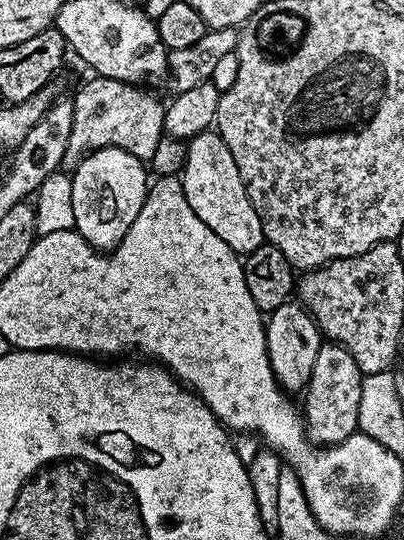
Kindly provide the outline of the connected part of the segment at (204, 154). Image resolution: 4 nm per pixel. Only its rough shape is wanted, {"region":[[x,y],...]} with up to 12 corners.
{"region":[[218,132],[190,138],[185,199],[235,254],[265,244]]}

